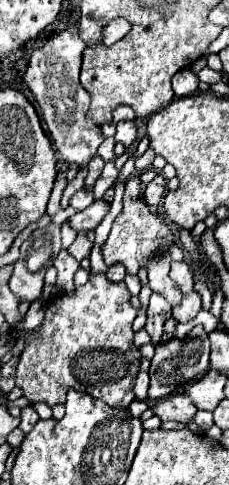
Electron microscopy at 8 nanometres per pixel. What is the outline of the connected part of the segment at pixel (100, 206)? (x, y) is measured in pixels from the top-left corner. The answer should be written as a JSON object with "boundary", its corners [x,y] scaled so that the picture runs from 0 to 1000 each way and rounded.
{"boundary":[[[450,410],[419,412],[367,437],[332,437],[297,458],[341,478],[358,478],[358,474],[410,474],[445,458],[445,449],[472,441],[472,433],[480,433],[472,416],[459,416]]]}

